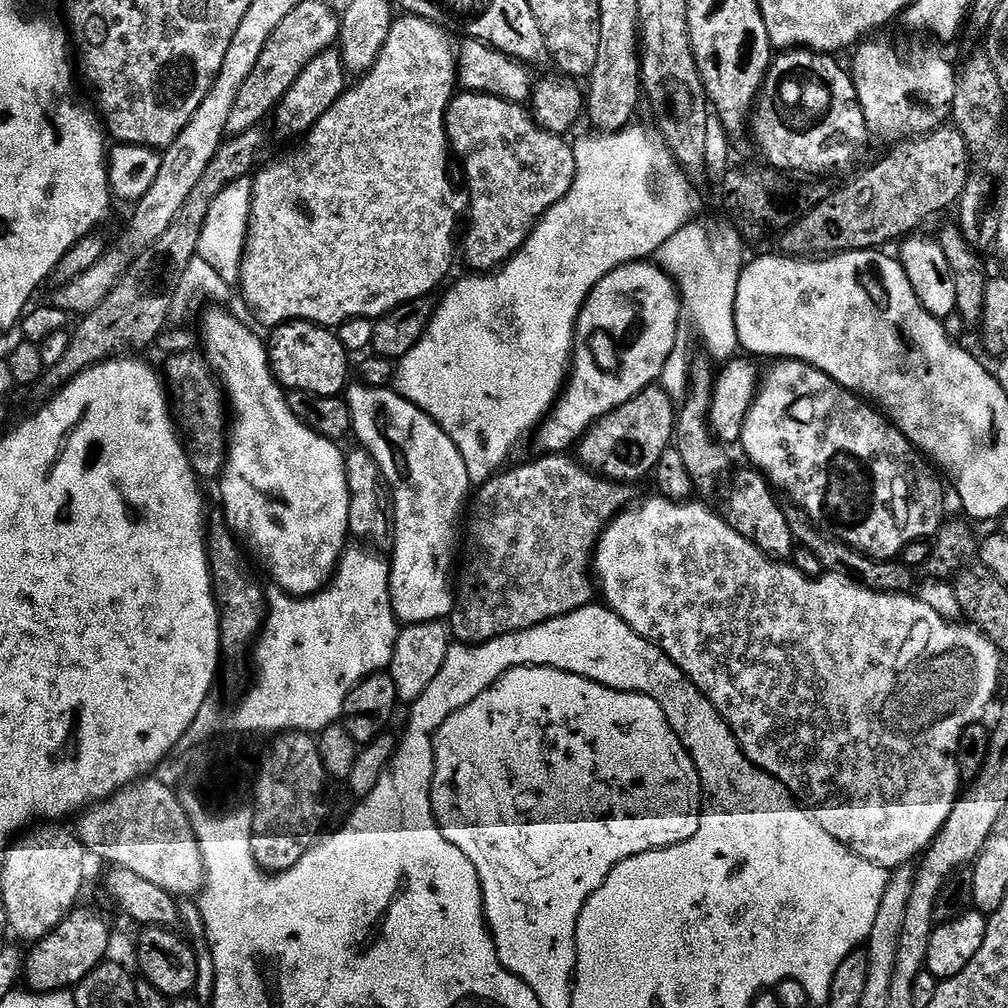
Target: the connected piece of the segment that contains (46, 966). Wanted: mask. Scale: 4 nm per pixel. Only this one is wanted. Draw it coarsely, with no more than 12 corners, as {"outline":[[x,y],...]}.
{"outline":[[69,912],[35,941],[23,979],[37,994],[75,989],[105,963],[112,932]]}

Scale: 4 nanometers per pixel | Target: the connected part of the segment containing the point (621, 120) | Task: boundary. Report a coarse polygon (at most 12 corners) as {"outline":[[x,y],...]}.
{"outline":[[601,32],[586,116],[623,132],[642,103],[635,32]]}

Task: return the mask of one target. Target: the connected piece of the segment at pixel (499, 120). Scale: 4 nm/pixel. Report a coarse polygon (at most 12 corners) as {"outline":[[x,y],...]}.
{"outline":[[489,96],[466,192],[469,269],[503,268],[576,181],[576,149]]}

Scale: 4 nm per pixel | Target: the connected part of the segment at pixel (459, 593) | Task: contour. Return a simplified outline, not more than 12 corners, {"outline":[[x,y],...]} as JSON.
{"outline":[[564,454],[479,485],[455,615],[468,636],[593,603],[629,489]]}

